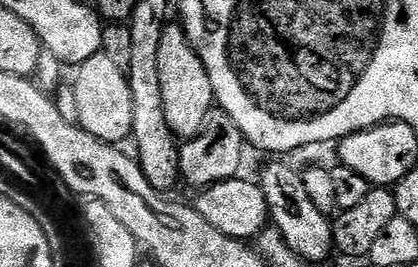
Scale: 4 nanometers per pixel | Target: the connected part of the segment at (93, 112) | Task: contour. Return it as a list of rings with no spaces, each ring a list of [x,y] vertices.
[[[101,53],[92,56],[92,60],[84,60],[73,74],[72,87],[79,117],[77,125],[102,142],[122,144],[125,138],[127,141],[132,135],[132,88],[125,71],[116,68],[116,64]]]

